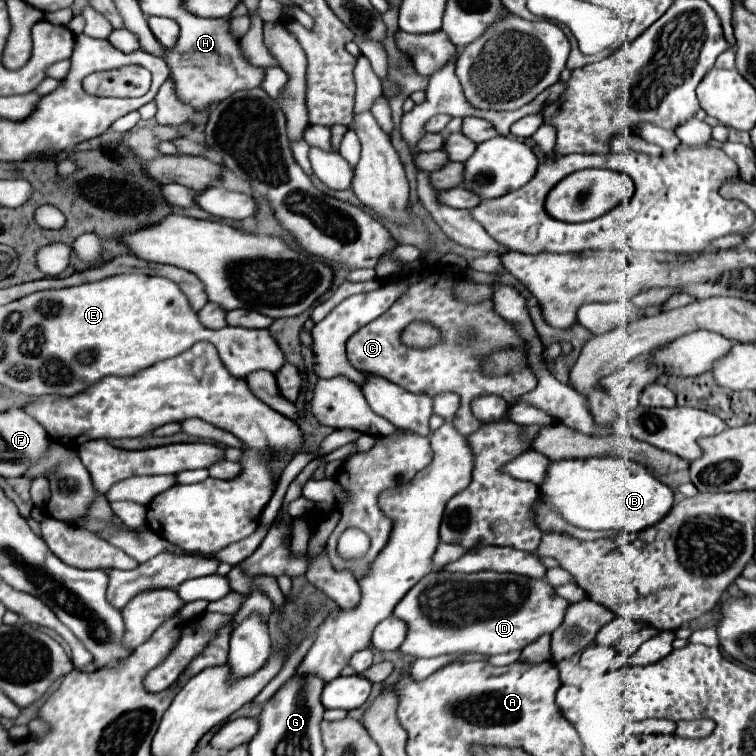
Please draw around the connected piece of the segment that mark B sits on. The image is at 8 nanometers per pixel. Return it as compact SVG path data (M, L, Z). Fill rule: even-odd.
M619 456L553 462L539 490L537 504L549 506L565 522L585 530L619 530L625 534L641 532L663 520L673 506L671 488L647 474L645 466Z

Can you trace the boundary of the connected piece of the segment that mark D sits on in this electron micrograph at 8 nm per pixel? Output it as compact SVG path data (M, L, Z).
M433 570L423 576L395 606L393 614L407 624L407 638L401 644L399 652L413 656L413 658L435 658L441 654L507 654L525 648L533 640L543 634L553 634L559 624L563 624L563 616L571 604L557 596L555 590L547 580L535 580L519 574L499 574L499 572L475 572L475 574L461 574L461 572L447 572L447 570Z

